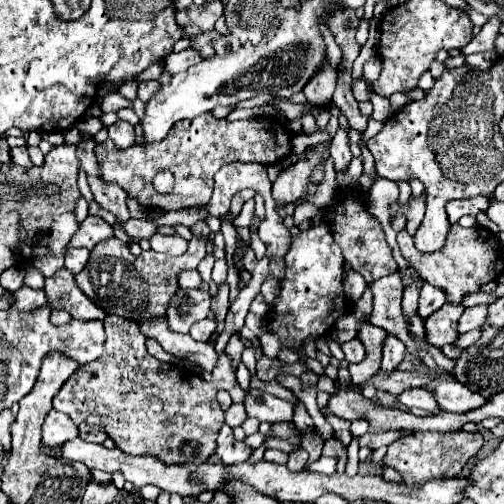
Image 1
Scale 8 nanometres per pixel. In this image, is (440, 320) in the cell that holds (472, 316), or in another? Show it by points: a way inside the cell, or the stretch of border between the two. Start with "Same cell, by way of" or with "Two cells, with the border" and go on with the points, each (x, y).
Two cells, with the border (461, 336), (457, 333), (456, 324), (459, 322), (460, 316), (466, 309)

